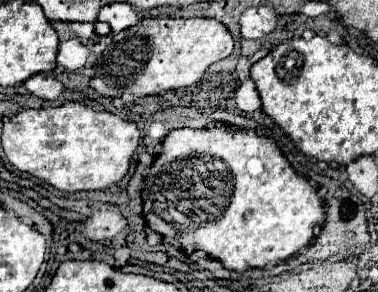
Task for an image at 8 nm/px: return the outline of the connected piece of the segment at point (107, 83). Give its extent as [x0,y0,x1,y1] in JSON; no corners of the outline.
[89,17,233,105]

